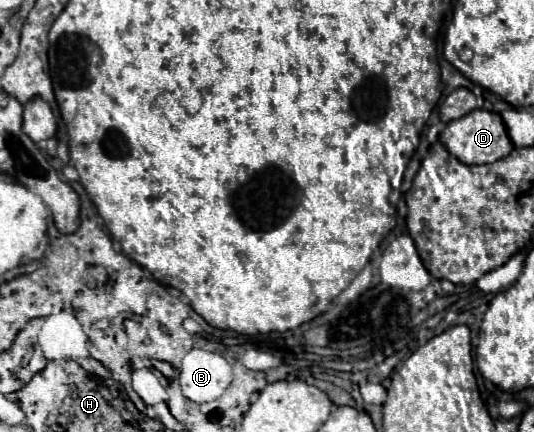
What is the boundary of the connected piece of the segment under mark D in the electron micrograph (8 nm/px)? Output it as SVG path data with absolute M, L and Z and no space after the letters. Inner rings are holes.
M475 109L467 113L465 117L459 117L455 121L449 121L443 133L439 135L439 141L447 147L451 155L455 155L459 161L467 165L481 165L481 163L495 163L503 157L507 157L513 151L511 139L507 137L507 129L503 125L503 119L499 113Z

